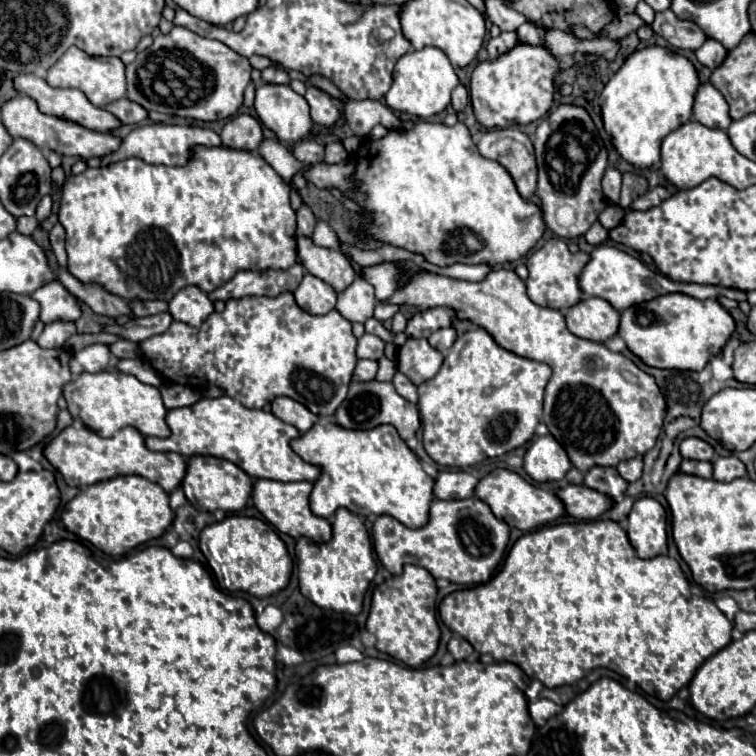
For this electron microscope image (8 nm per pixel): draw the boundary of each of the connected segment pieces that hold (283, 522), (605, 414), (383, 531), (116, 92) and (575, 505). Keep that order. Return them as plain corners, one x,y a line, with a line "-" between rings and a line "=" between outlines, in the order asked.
259,479
253,487
253,505
261,511
261,515
275,525
281,533
291,537
309,537
315,543
327,543
333,537
331,523
323,517
317,517
309,509
309,493
313,489
311,481
273,481
273,479
=
493,269
487,275
487,279
479,283
449,279
449,277
433,275
433,273
417,273
411,277
407,285
395,291
393,297
389,297
387,301
397,305
413,305
419,309
431,309
431,307
441,307
441,305
453,307
459,313
459,319
473,321
479,327
487,329
503,349
515,355
533,359
533,361
547,363
553,375
545,389
543,423
547,425
549,433
561,443
571,463
581,473
589,471
589,467
593,465
617,467
619,461
625,461
631,457
643,457
649,449
655,447
655,441
661,433
663,419
665,419
665,399
657,383
653,383
653,377
645,375
625,355
609,351
603,343
587,341
587,339
573,335
565,325
565,317
557,309
539,307
529,299
525,283
513,271
=
479,497
469,499
453,499
441,501
435,499
431,503
429,523
421,529
411,529
399,523
395,517
381,515
373,523
373,545
379,561
391,575
401,575
403,565
419,565
427,569
435,579
447,579
451,583
475,587
487,583
501,559
505,557
505,549
509,543
509,525
497,519
489,505
=
69,47
65,51
65,55
49,69
47,83
51,87
81,89
87,95
87,99
97,107
105,107
105,105
125,97
125,91
127,91
125,65
119,57
91,57
85,51
81,51
79,47
=
567,485
567,487
559,489
557,495
565,503
567,513
581,521
597,519
599,515
609,511
613,505
613,501
607,495
593,491
585,485

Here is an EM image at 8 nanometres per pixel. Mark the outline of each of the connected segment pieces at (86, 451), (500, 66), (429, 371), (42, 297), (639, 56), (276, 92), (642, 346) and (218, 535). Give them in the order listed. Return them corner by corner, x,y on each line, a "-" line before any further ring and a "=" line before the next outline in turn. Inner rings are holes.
71,425
45,447
45,457
71,487
93,485
119,475
141,475
153,483
159,483
167,493
171,493
173,489
181,487
181,481
187,471
187,461
183,455
149,451
145,447
145,437
133,427
125,427
113,437
101,437
87,427
75,429
=
519,43
515,49
511,49
509,53
501,55
495,61
489,59
489,61
479,63
473,71
471,85
469,85
469,93
471,93
477,121
483,127
493,129
495,125
497,127
529,125
529,123
545,117
553,105
553,93
555,93
553,77
555,77
555,73
557,73
557,59
551,55
551,51
547,47
531,47
531,45
523,45
523,43
=
407,339
401,347
397,347
397,371
409,377
411,383
421,385
431,379
441,363
443,355
427,343
427,339
=
53,281
33,293
33,299
41,305
41,321
77,321
81,317
81,307
75,295
71,295
61,283
=
647,47
629,55
601,93
603,125
617,153
637,169
659,163
663,137
691,119
697,87
697,71
683,55
663,47
=
257,85
255,109
261,123
275,131
283,143
297,143
313,131
305,97
295,93
289,85
=
667,293
621,311
617,335
627,343
631,353
649,367
701,371
701,367
725,347
733,331
733,317
717,299
699,301
685,293
=
227,515
223,521
201,531
201,551
218,586
230,593
243,591
255,597
269,597
287,587
291,577
291,557
277,531
261,519

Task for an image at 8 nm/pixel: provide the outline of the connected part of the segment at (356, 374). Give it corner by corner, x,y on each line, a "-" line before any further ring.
359,359
353,371
353,381
371,381
377,373
377,361
371,359

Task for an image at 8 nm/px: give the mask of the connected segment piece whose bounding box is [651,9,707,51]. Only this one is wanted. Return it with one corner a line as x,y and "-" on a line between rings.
671,9
655,13
655,21
653,21
651,29
657,35
661,35
663,39
667,39
677,49
691,49
691,51
695,51
707,39
707,35
695,23
677,19

